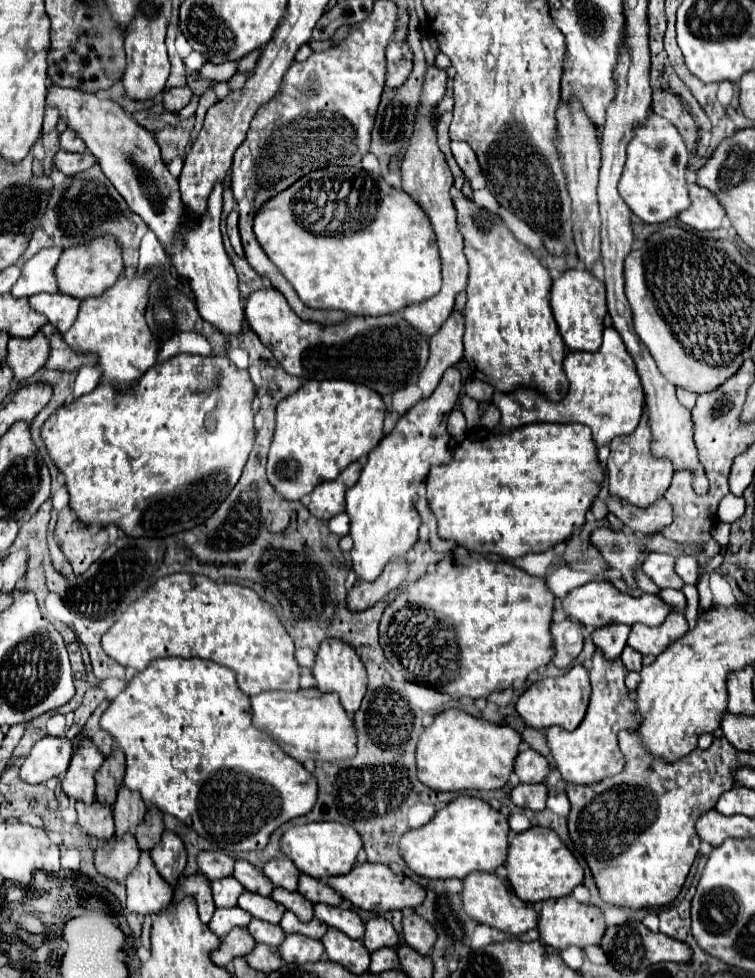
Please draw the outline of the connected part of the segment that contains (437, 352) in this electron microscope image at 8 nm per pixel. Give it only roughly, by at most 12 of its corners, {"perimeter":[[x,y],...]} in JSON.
{"perimeter":[[454,311],[430,337],[418,379],[430,397],[444,371],[462,359],[464,313]]}

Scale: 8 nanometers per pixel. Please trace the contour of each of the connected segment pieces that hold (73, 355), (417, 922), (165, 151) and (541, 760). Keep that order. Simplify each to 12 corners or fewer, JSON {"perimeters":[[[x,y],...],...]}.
{"perimeters":[[[46,323],[50,339],[48,369],[76,371],[96,357],[76,353],[64,345],[60,331]],[[408,913],[404,941],[418,953],[430,955],[436,931],[424,917]],[[194,117],[154,133],[168,163],[190,145]],[[522,749],[514,773],[522,783],[544,783],[550,765],[534,749]]]}

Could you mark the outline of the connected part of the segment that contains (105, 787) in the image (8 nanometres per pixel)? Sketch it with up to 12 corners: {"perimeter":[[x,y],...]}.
{"perimeter":[[114,749],[96,775],[96,799],[112,805],[124,779],[124,753]]}

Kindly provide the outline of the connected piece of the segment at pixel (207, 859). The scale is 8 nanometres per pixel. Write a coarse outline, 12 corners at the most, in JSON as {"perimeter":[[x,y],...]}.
{"perimeter":[[222,851],[198,855],[210,881],[232,875],[234,859]]}

